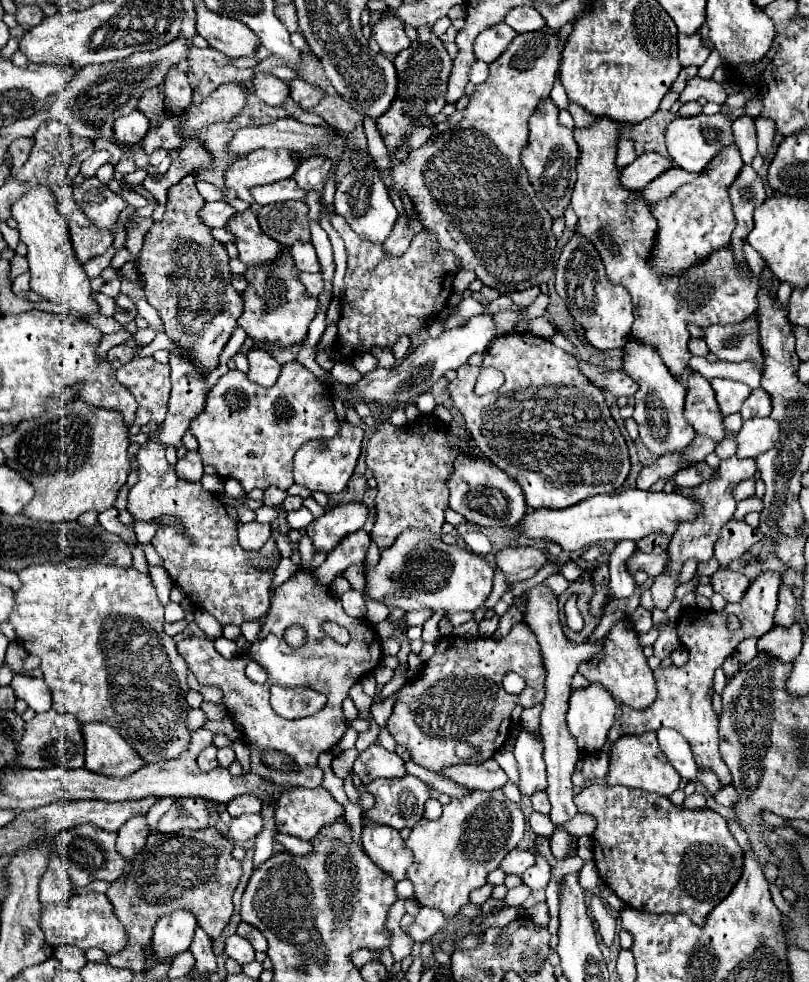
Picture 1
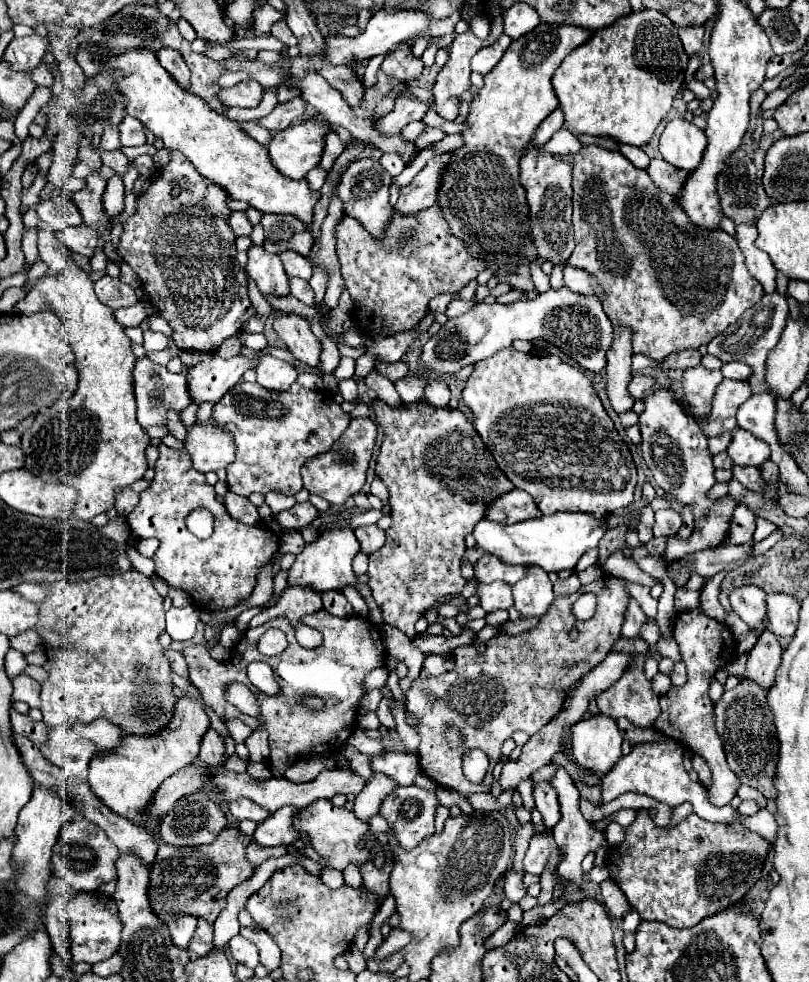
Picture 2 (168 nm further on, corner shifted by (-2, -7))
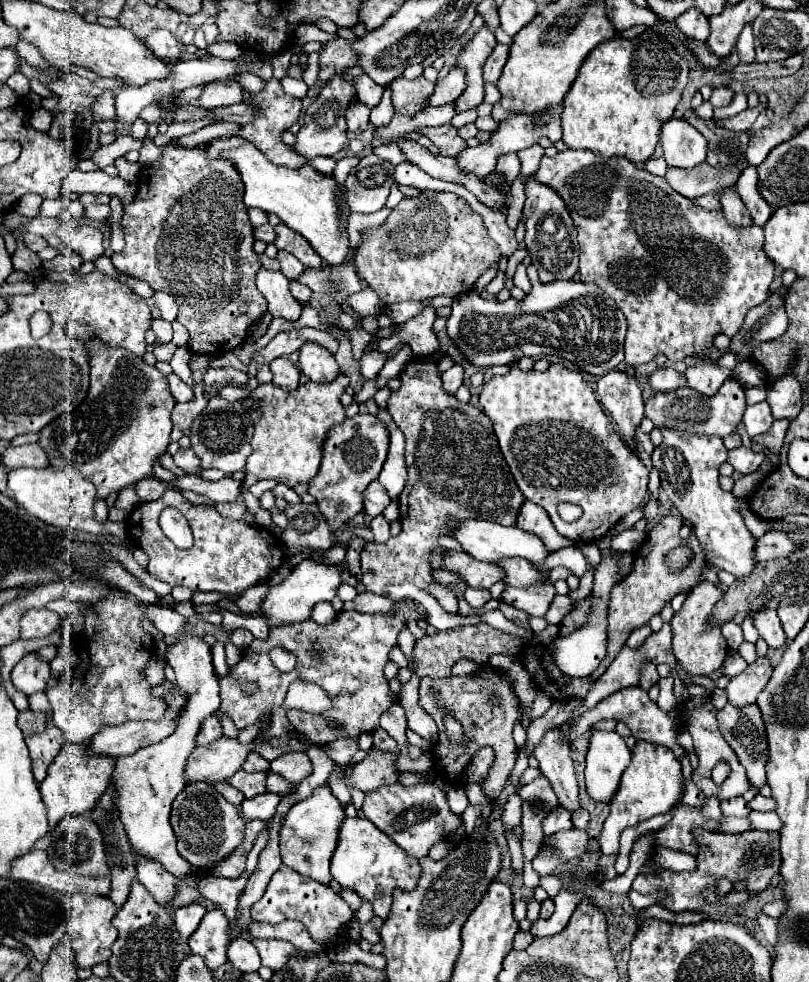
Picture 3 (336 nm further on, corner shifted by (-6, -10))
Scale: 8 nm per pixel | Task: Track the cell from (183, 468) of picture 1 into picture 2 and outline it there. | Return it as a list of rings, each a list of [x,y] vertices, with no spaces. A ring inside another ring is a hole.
[[[208,419],[204,423],[196,421],[188,429],[184,447],[192,455],[194,467],[202,473],[228,467],[236,457],[232,433],[220,427],[214,419]]]

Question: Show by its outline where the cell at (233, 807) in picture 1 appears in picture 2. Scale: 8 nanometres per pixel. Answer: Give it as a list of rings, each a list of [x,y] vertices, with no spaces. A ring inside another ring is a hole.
[[[234,799],[230,801],[230,813],[238,819],[238,821],[244,821],[244,819],[252,819],[256,823],[262,823],[270,811],[266,811],[264,807],[260,807],[258,803],[250,801],[250,799]]]

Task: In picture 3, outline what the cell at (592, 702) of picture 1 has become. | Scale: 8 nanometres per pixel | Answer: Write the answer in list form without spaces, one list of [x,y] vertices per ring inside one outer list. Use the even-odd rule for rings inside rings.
[[[592,730],[586,754],[586,790],[596,802],[610,802],[622,772],[630,764],[630,750],[616,732]]]

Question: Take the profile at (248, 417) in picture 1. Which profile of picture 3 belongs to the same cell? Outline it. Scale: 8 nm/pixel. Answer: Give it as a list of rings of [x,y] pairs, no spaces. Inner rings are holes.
[[[338,376],[330,384],[300,384],[296,390],[286,392],[274,384],[260,384],[250,396],[242,398],[250,420],[254,422],[252,454],[246,460],[242,486],[250,488],[260,480],[276,480],[294,488],[300,482],[310,482],[320,466],[324,454],[324,440],[332,426],[346,420],[340,396],[348,388],[348,376]]]

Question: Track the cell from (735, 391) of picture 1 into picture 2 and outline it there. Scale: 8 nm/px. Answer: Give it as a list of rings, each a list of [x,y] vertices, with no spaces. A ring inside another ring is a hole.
[[[724,379],[718,385],[718,391],[712,399],[712,409],[706,417],[694,415],[688,403],[682,403],[682,405],[684,405],[686,413],[696,419],[696,423],[700,425],[700,429],[706,437],[716,437],[726,431],[734,431],[738,427],[736,425],[736,411],[750,395],[752,395],[752,391],[750,391],[748,381]]]

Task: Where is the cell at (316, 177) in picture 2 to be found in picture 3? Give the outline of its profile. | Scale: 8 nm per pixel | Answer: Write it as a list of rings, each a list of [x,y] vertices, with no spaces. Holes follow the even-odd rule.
[[[316,158],[310,166],[314,170],[320,170],[320,174],[324,174],[324,176],[332,176],[334,166],[336,166],[336,160],[334,158]]]

